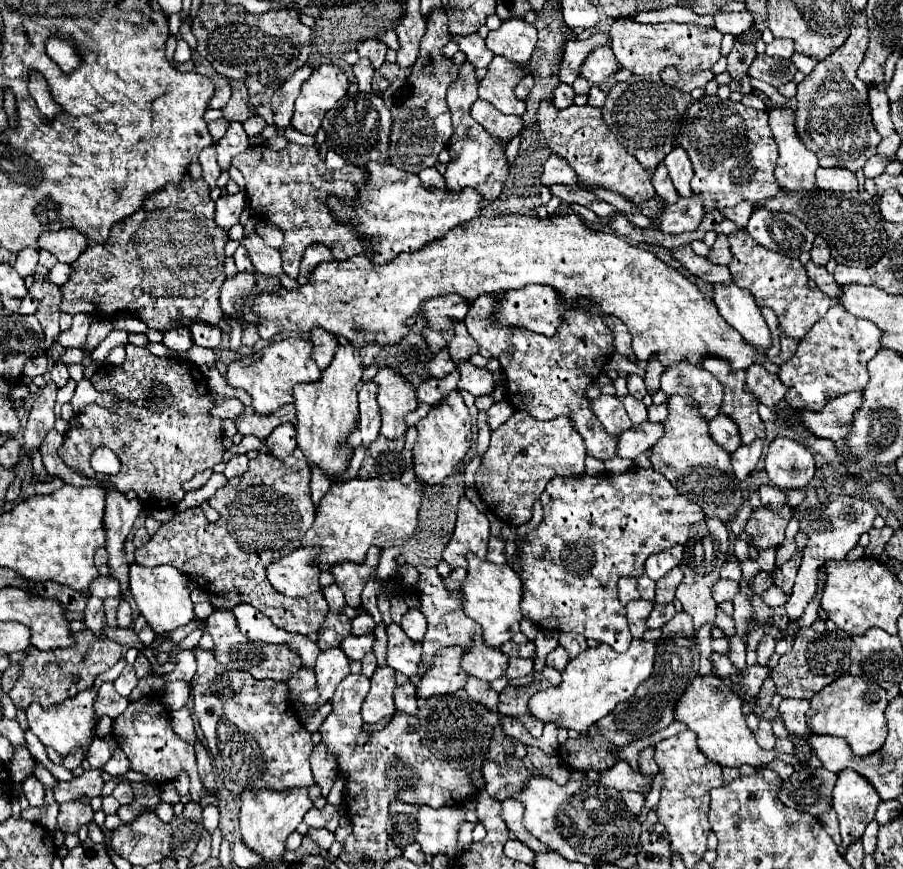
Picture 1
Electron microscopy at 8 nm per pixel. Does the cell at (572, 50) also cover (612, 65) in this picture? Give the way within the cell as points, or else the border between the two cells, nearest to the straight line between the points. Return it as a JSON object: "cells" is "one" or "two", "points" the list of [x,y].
{"cells":"two","points":[[580,74],[583,63],[587,60],[587,57],[591,54],[591,51],[595,47],[598,47],[599,45],[610,46]]}

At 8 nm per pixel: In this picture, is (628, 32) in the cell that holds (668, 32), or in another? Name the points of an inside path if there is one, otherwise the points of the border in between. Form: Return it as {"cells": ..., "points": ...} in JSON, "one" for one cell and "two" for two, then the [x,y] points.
{"cells":"one","points":[[649,33]]}

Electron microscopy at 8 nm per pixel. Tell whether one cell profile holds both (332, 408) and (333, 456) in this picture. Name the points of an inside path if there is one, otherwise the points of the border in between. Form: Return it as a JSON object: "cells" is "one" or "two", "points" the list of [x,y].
{"cells":"one","points":[[334,425]]}

